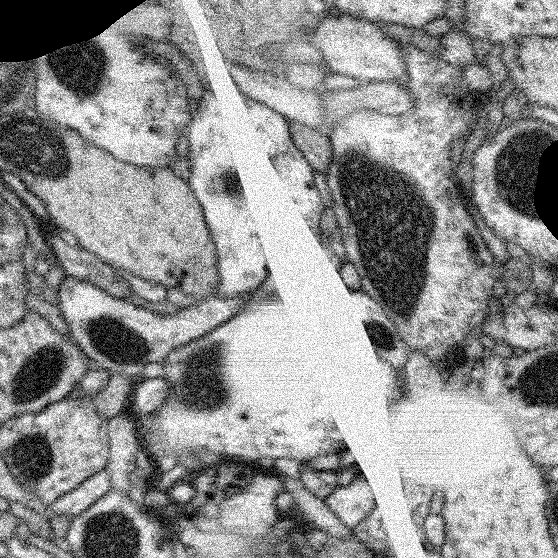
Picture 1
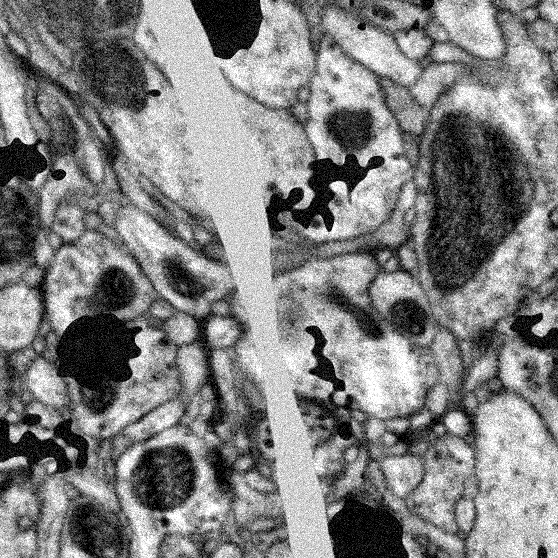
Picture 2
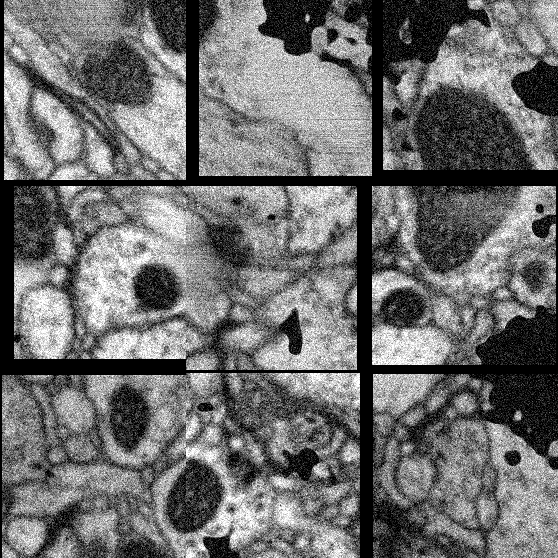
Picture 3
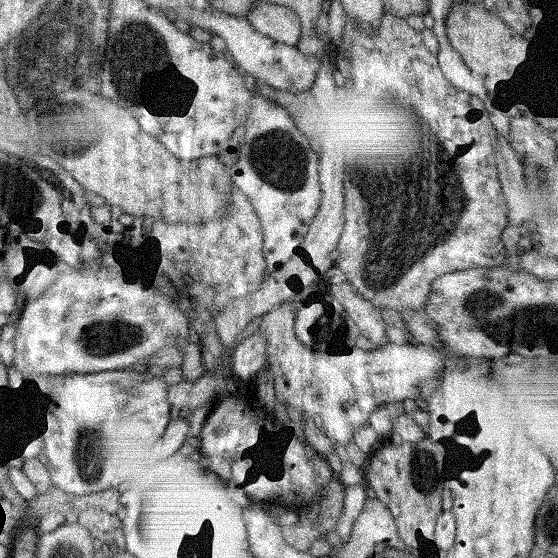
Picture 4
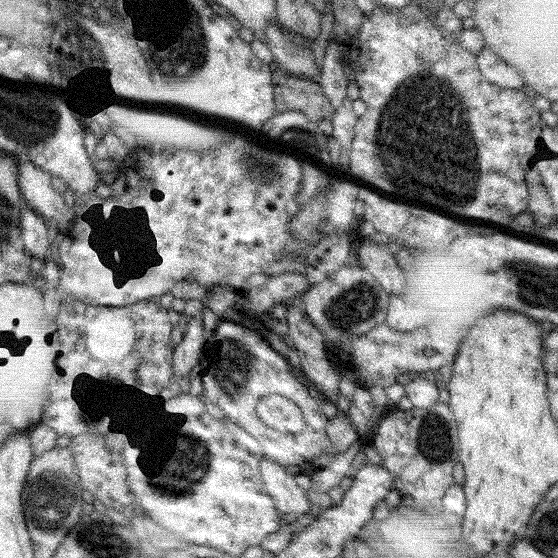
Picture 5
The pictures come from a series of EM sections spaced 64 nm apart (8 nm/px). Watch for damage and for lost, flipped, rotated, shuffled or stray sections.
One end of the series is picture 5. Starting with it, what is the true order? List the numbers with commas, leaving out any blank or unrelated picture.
5, 4, 3, 2, 1

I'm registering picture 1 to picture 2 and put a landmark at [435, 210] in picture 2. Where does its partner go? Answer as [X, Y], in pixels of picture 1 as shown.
[355, 232]

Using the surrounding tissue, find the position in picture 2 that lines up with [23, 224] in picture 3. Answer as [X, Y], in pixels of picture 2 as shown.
[7, 223]

